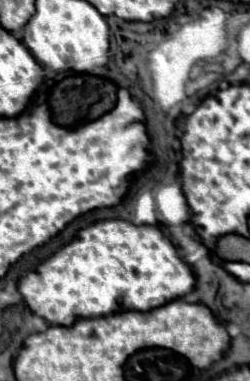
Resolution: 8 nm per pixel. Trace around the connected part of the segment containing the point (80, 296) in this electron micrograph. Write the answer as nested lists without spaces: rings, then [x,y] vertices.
[[[104,220],[96,222],[78,232],[78,236],[60,248],[48,262],[44,262],[36,272],[20,280],[20,292],[30,306],[30,310],[50,324],[70,326],[80,318],[96,318],[114,314],[120,310],[152,310],[164,306],[176,298],[182,298],[194,290],[196,276],[186,264],[176,246],[158,226],[136,226],[126,220]]]

